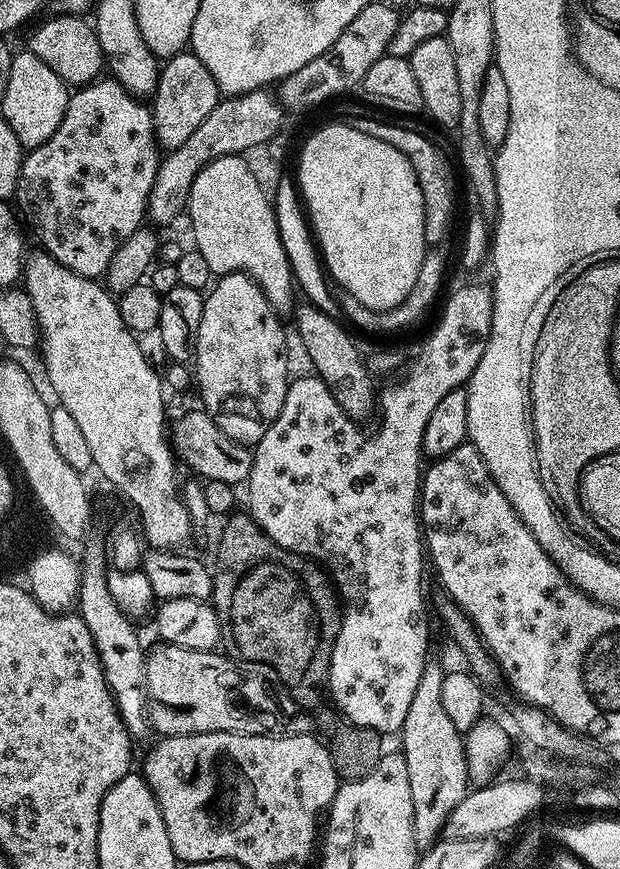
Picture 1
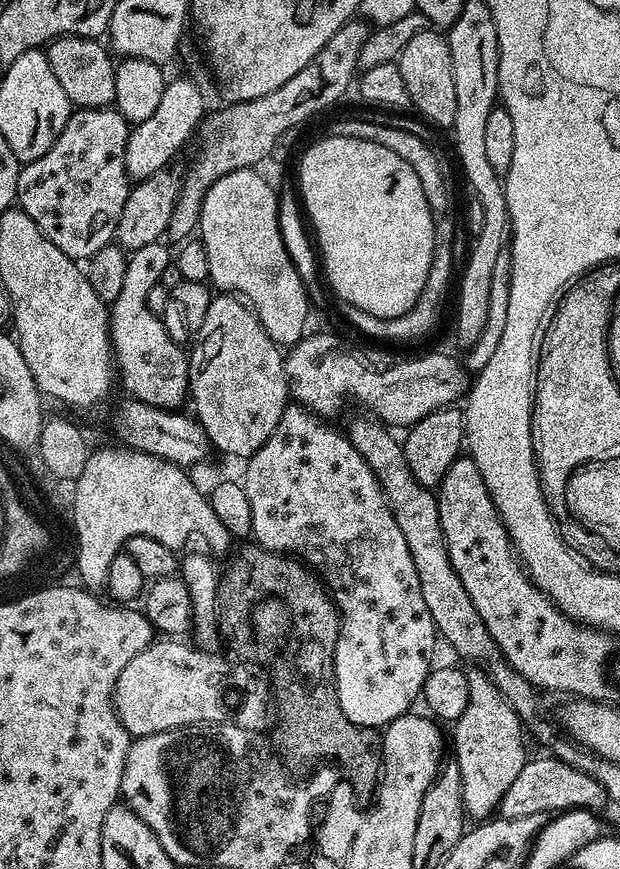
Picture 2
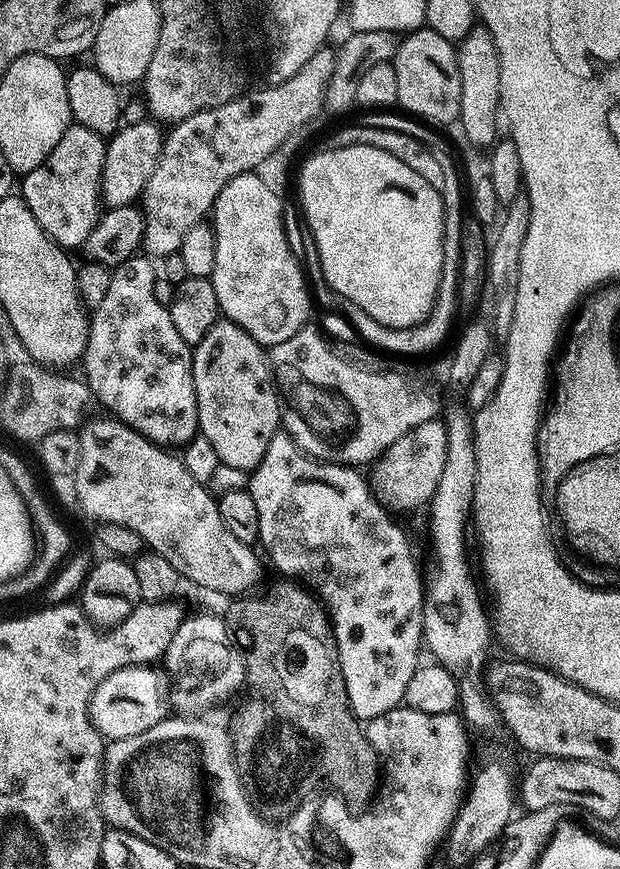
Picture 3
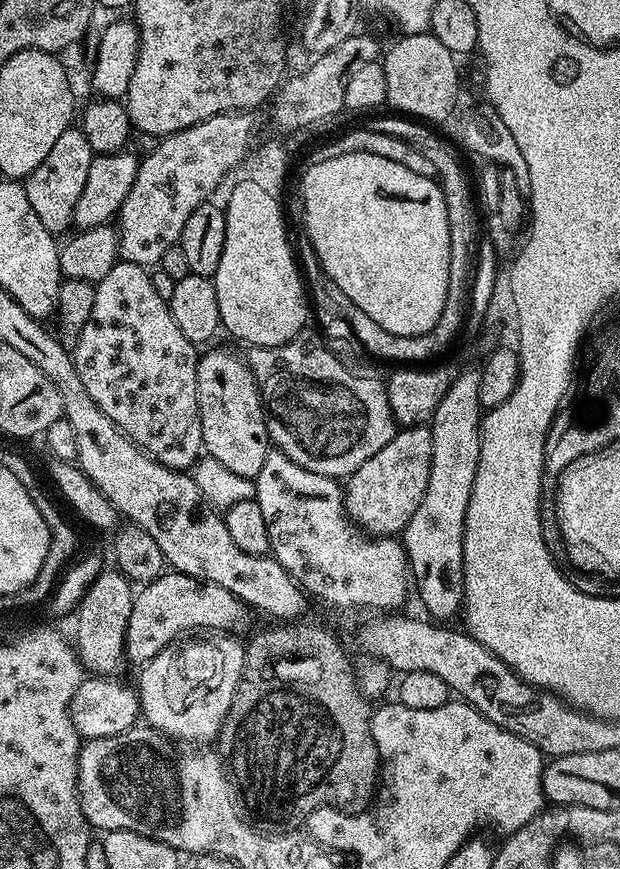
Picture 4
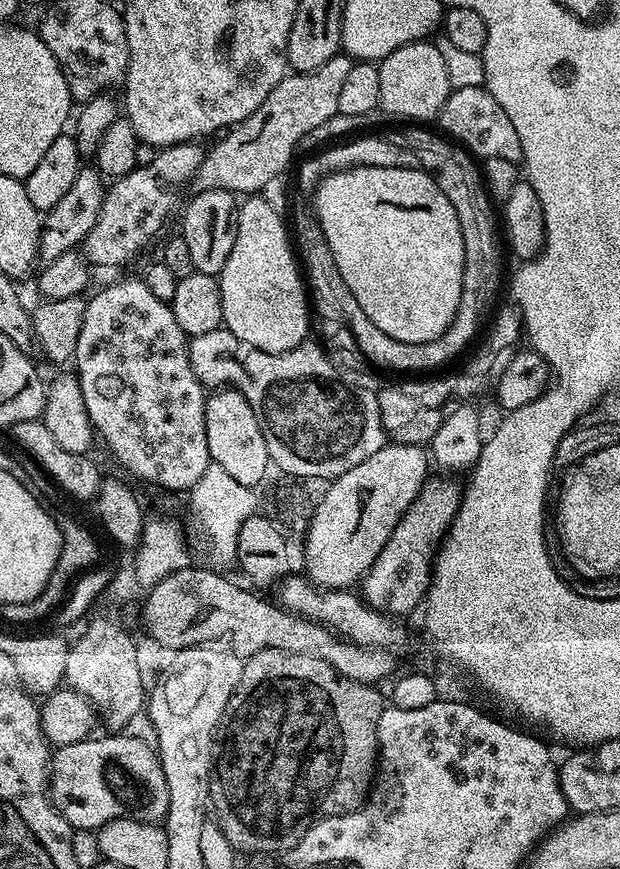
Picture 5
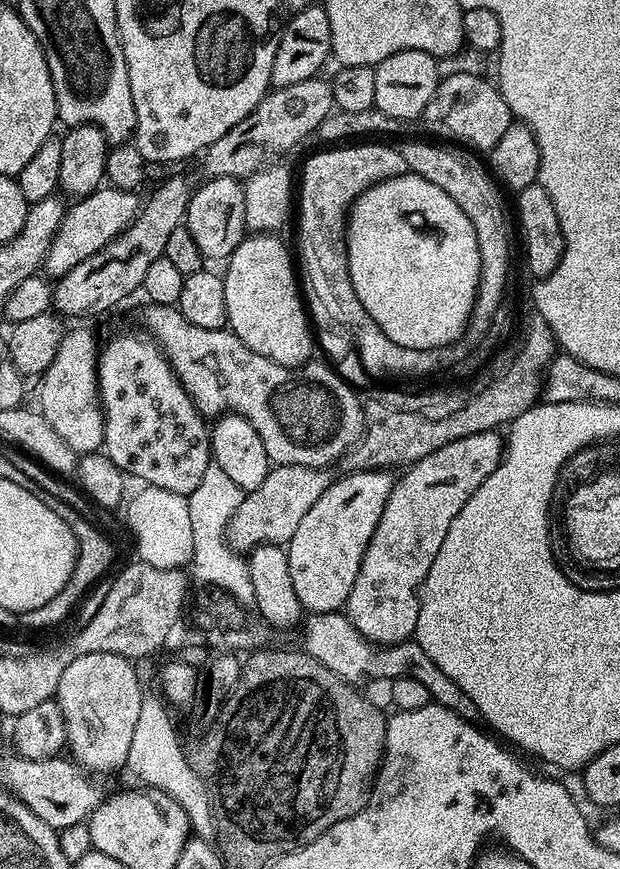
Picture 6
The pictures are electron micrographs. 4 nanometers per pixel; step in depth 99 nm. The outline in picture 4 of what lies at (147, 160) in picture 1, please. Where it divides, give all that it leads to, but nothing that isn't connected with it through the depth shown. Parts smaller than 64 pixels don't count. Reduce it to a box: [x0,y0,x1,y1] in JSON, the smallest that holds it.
[23,127,93,234]

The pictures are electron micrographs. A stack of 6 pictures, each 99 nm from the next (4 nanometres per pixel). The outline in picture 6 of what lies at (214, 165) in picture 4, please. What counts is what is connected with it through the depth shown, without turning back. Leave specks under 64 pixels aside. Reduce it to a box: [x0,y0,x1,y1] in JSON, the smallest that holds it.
[43,186,142,278]

